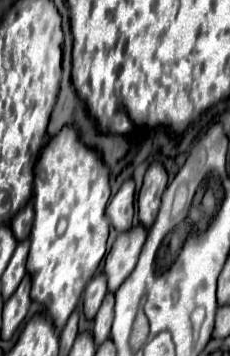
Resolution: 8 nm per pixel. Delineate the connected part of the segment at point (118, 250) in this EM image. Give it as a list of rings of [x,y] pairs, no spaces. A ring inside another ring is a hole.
[[[135,225],[129,231],[123,231],[117,235],[111,251],[105,257],[105,275],[109,279],[109,291],[115,293],[117,287],[125,281],[125,277],[133,271],[141,247],[145,243],[147,229],[143,225]]]

